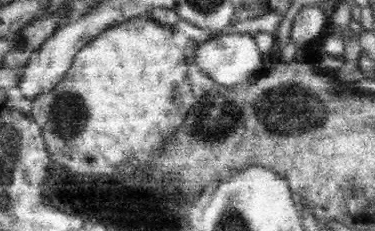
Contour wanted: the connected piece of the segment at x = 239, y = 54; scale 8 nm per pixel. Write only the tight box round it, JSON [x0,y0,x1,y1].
[197,30,271,86]

